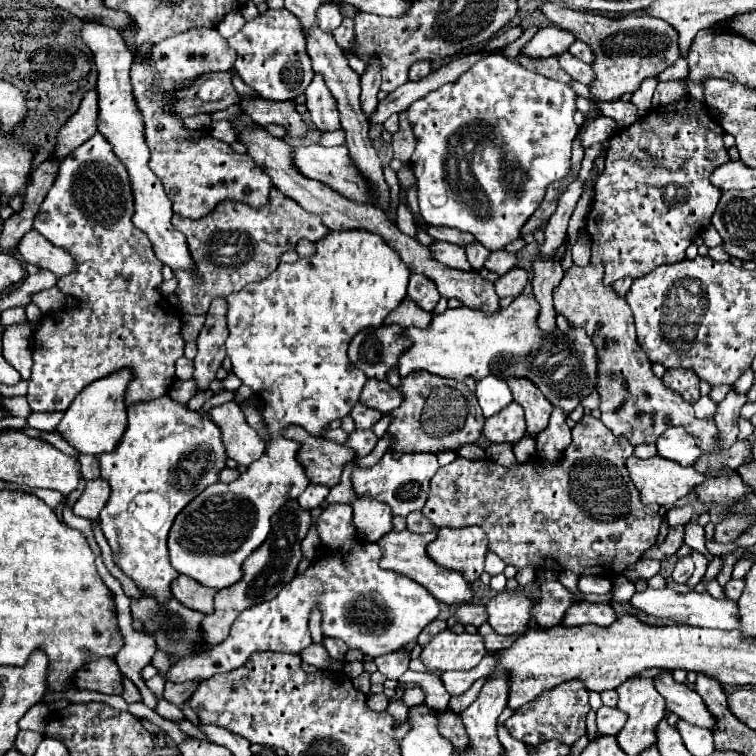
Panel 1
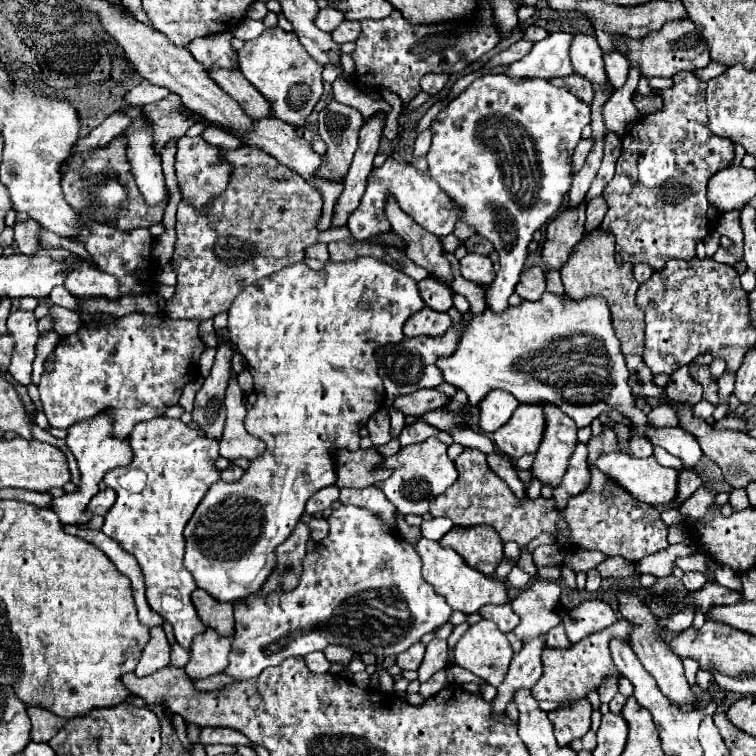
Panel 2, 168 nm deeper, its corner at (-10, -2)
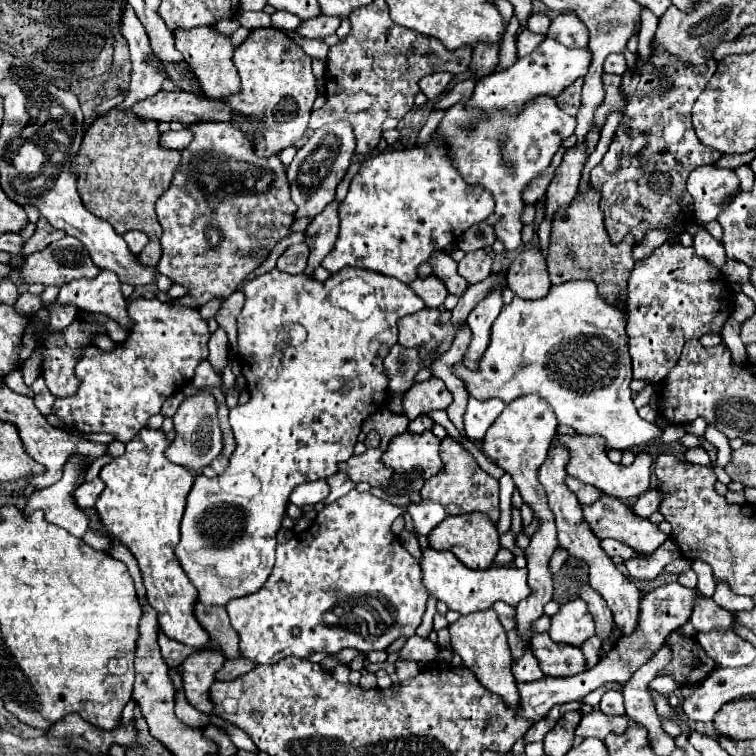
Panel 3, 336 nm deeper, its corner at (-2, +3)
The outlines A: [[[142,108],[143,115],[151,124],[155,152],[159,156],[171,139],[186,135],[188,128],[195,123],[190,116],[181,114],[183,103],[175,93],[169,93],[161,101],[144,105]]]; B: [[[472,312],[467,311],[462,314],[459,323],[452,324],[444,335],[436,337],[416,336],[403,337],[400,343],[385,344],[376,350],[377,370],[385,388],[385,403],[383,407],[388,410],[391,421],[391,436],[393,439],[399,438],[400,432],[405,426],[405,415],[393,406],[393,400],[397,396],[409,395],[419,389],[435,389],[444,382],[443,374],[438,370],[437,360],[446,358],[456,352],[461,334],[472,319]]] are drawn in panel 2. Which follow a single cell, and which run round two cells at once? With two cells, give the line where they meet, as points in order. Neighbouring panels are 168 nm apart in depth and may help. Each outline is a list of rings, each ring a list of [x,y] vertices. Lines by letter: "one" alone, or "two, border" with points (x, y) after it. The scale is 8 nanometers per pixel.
A: one
B: one

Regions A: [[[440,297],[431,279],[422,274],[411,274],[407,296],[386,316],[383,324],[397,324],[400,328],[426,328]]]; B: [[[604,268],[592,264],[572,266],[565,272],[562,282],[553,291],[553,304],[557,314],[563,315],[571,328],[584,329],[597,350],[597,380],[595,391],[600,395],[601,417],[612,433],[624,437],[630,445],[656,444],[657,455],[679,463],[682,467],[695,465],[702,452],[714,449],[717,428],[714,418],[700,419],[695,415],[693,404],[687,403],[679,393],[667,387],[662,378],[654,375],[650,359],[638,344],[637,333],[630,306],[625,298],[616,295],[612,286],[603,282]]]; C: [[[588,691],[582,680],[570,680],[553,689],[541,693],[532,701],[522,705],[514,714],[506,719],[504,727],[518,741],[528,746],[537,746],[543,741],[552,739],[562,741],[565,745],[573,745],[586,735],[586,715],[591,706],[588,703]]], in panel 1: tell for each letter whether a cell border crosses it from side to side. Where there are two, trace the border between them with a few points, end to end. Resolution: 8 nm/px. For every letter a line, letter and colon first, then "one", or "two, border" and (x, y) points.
A: two, border (406, 296), (419, 307), (430, 312)
B: two, border (656, 443), (657, 438), (667, 428), (679, 425), (693, 436), (702, 451)
C: one

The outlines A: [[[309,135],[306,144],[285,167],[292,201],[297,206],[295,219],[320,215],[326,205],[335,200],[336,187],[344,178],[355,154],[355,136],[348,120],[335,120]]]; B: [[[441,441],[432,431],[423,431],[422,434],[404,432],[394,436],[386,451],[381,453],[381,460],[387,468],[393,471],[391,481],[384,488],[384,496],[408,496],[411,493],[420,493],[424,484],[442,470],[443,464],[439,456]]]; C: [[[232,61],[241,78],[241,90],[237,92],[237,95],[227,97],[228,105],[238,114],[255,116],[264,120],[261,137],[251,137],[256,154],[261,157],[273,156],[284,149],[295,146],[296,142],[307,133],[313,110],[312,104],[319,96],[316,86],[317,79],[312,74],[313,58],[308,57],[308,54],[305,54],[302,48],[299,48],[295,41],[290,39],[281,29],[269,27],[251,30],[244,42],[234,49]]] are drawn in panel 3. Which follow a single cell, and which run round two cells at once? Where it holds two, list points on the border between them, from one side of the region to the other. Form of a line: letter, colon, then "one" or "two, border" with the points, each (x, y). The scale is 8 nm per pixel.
A: one
B: one
C: one

